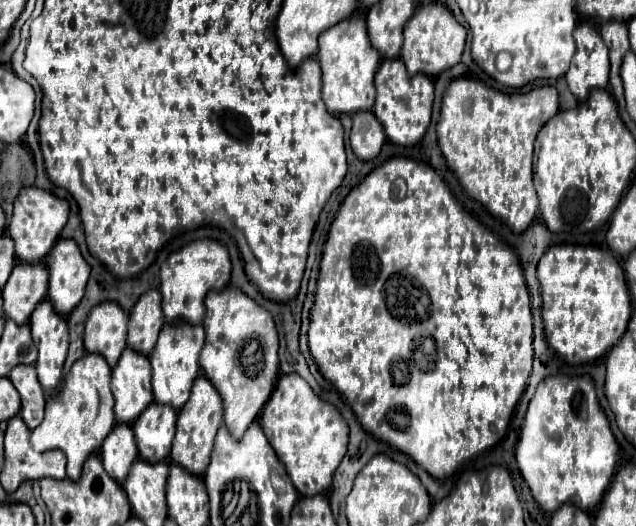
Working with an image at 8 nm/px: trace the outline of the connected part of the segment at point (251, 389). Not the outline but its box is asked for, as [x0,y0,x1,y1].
[201,287,277,439]

